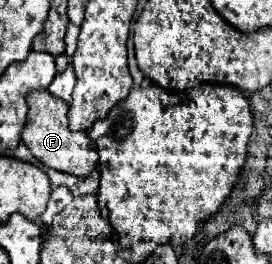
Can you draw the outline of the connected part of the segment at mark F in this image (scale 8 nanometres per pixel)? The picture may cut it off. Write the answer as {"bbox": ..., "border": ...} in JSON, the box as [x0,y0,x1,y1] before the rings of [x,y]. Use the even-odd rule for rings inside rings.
{"bbox":[22,90,98,176],"border":[[[36,90],[28,96],[28,120],[22,130],[22,142],[44,166],[62,170],[74,176],[88,176],[98,166],[98,150],[86,132],[72,132],[68,128],[68,104],[48,90]]]}

